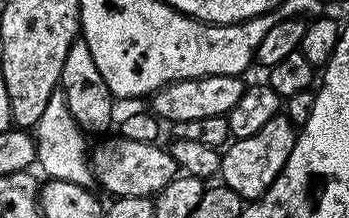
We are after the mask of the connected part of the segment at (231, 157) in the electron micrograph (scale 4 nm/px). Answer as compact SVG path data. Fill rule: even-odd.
M279 112L272 120L268 120L268 124L264 124L264 128L260 128L260 132L247 138L233 139L221 151L222 163L218 169L221 185L232 188L232 192L236 192L236 196L243 200L261 198L264 192L268 192L276 176L282 174L288 156L292 156L292 148L297 138L296 127L285 113Z

